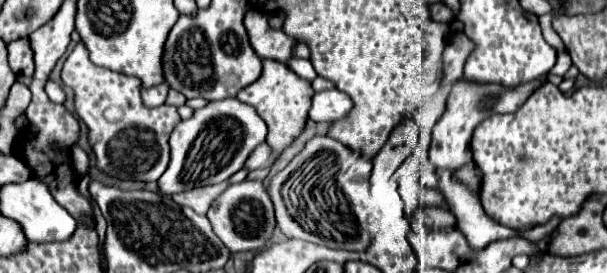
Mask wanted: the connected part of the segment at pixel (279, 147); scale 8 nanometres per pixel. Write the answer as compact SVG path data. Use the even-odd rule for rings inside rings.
M264 59L262 61L262 75L252 85L244 87L236 95L236 99L254 107L256 113L264 119L264 123L268 125L266 143L272 147L276 157L280 157L282 151L286 147L290 147L296 141L296 137L304 131L306 121L308 121L308 109L310 109L312 95L314 95L314 91L312 91L308 81L300 79L284 63Z

